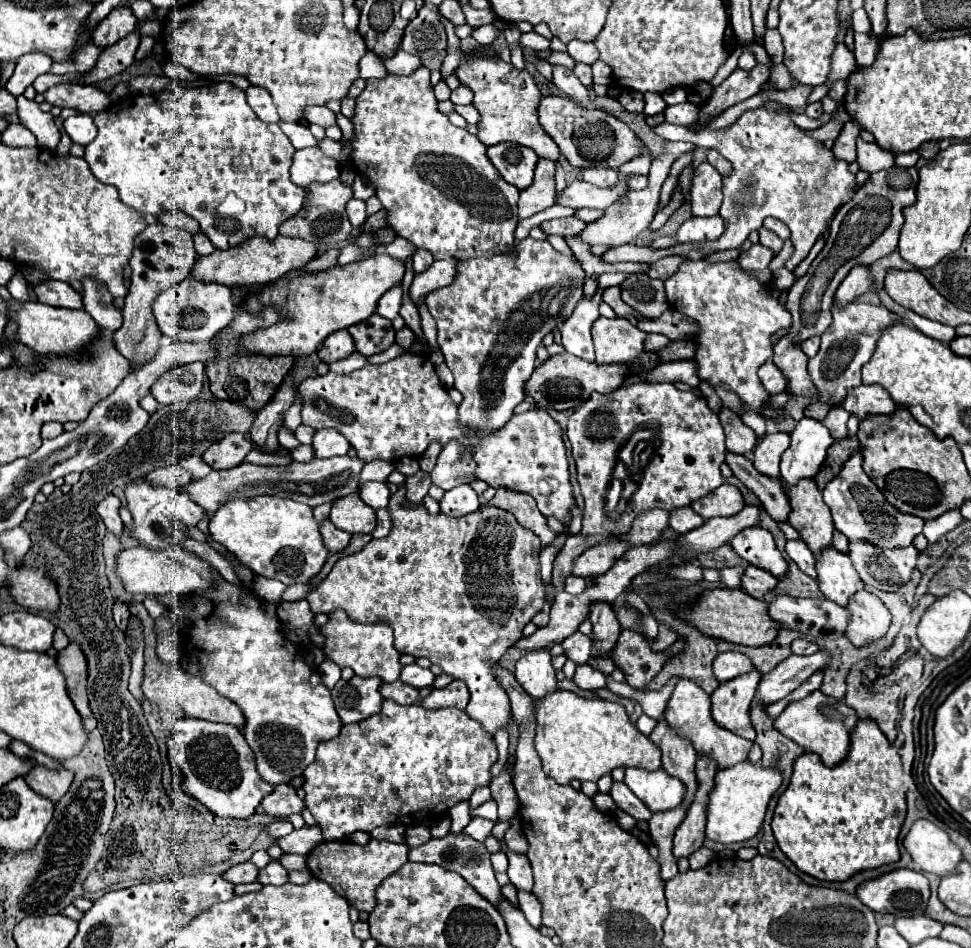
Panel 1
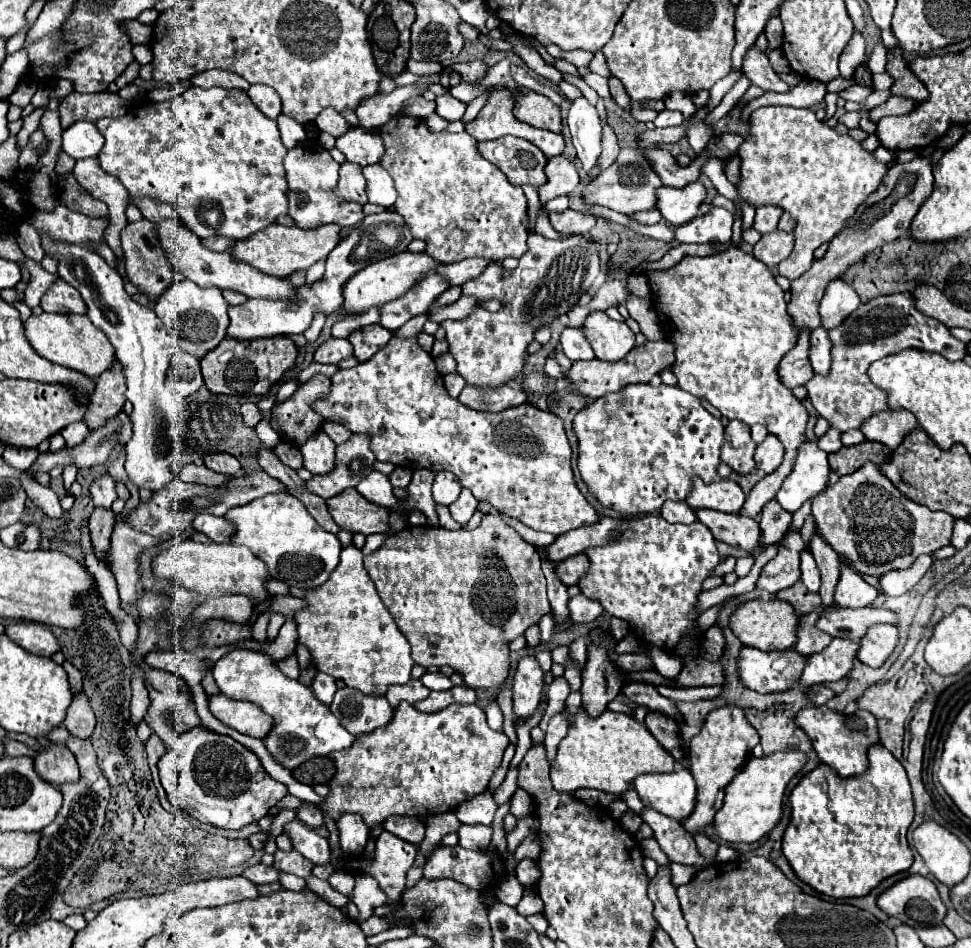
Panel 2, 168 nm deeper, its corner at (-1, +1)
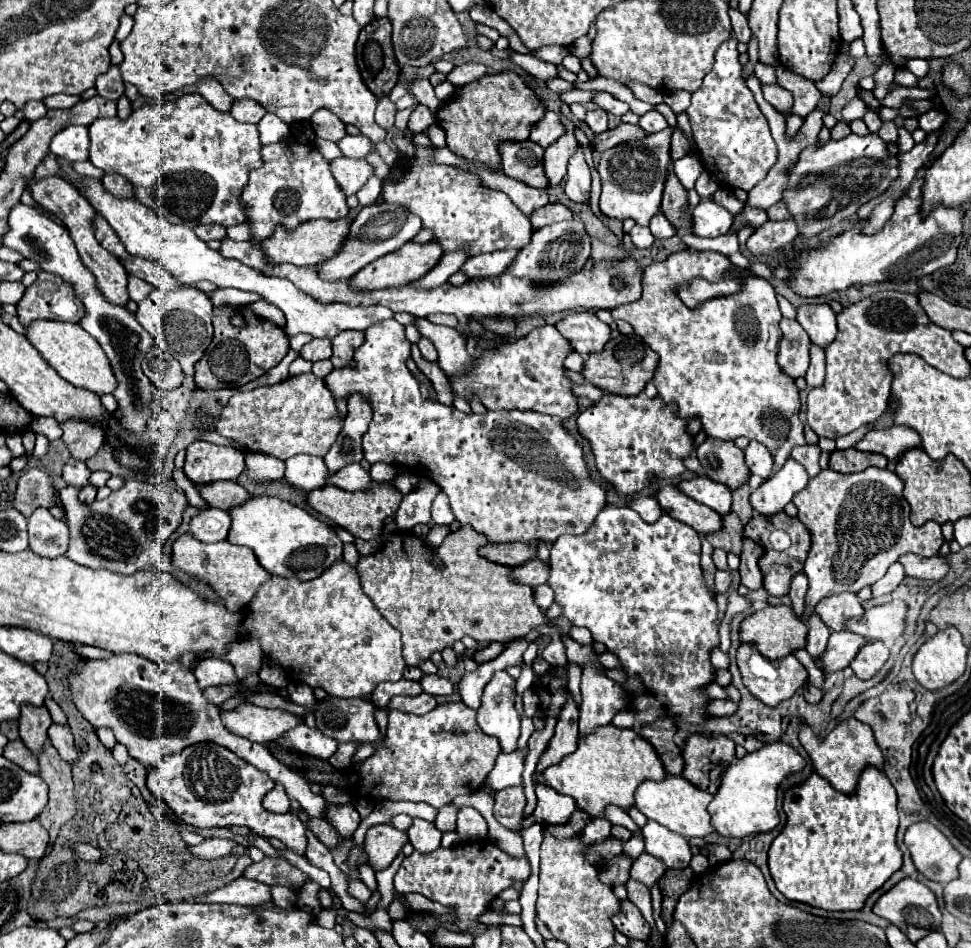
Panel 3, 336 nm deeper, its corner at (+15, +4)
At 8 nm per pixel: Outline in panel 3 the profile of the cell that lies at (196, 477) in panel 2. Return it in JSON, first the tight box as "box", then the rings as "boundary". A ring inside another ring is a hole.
{"box":[194,481,250,511],"boundary":[[[214,481],[214,483],[196,483],[194,485],[202,499],[210,507],[218,507],[222,511],[228,511],[240,503],[244,503],[250,493],[240,487],[236,481]]]}

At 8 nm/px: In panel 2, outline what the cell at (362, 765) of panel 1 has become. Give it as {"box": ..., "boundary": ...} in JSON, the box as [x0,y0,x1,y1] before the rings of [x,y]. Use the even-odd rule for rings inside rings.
{"box":[320,702,510,826],"boundary":[[[400,702],[388,726],[356,738],[348,750],[330,754],[336,764],[336,776],[330,780],[330,796],[320,808],[332,820],[344,812],[356,812],[368,826],[382,824],[392,814],[424,816],[456,810],[464,800],[488,790],[488,782],[500,766],[508,744],[510,742],[504,732],[496,732],[486,724],[486,714],[478,704],[452,704],[440,712],[426,714],[408,702]]]}

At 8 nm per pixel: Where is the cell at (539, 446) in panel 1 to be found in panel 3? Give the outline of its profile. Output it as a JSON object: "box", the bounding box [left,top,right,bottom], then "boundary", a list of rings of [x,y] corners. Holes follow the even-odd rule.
{"box":[324,319,606,543],"boundary":[[[390,319],[376,323],[376,327],[370,327],[366,333],[378,335],[366,337],[366,343],[354,353],[354,367],[334,369],[324,377],[324,383],[334,399],[348,399],[356,393],[368,397],[374,413],[362,438],[362,450],[368,463],[400,463],[418,475],[426,475],[450,497],[454,515],[462,525],[472,525],[478,533],[484,533],[496,543],[536,543],[538,539],[554,543],[560,535],[582,535],[594,523],[598,511],[606,507],[606,491],[590,481],[580,445],[566,433],[558,419],[518,409],[486,411],[484,415],[462,413],[456,407],[422,399],[418,383],[406,367],[410,341],[406,339],[404,327],[396,319]]]}

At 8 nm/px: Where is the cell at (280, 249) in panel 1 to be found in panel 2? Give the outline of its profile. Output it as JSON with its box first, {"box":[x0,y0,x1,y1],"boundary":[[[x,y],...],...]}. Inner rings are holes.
{"box":[232,224,340,278],"boundary":[[[274,224],[256,232],[256,236],[250,236],[248,240],[238,240],[232,248],[232,254],[236,260],[250,264],[252,268],[264,274],[286,278],[298,270],[308,270],[318,260],[326,260],[338,242],[340,242],[340,226],[336,224],[326,224],[316,230]]]}

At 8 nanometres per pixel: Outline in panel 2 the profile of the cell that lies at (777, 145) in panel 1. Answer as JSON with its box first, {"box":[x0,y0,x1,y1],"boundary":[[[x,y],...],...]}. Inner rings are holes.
{"box":[738,108,888,280],"boundary":[[[758,108],[752,112],[750,124],[752,138],[748,138],[748,142],[744,140],[738,148],[738,156],[742,158],[742,180],[738,184],[738,192],[746,202],[750,202],[756,208],[762,204],[776,204],[798,220],[798,226],[794,230],[794,248],[790,256],[778,265],[780,275],[786,276],[788,280],[796,280],[812,266],[814,250],[824,242],[830,242],[846,226],[848,218],[852,218],[856,208],[864,204],[872,192],[878,190],[884,174],[888,172],[888,164],[878,162],[876,156],[864,150],[862,144],[856,142],[850,134],[838,134],[834,128],[828,128],[824,122],[816,118],[814,110],[810,108]]]}

